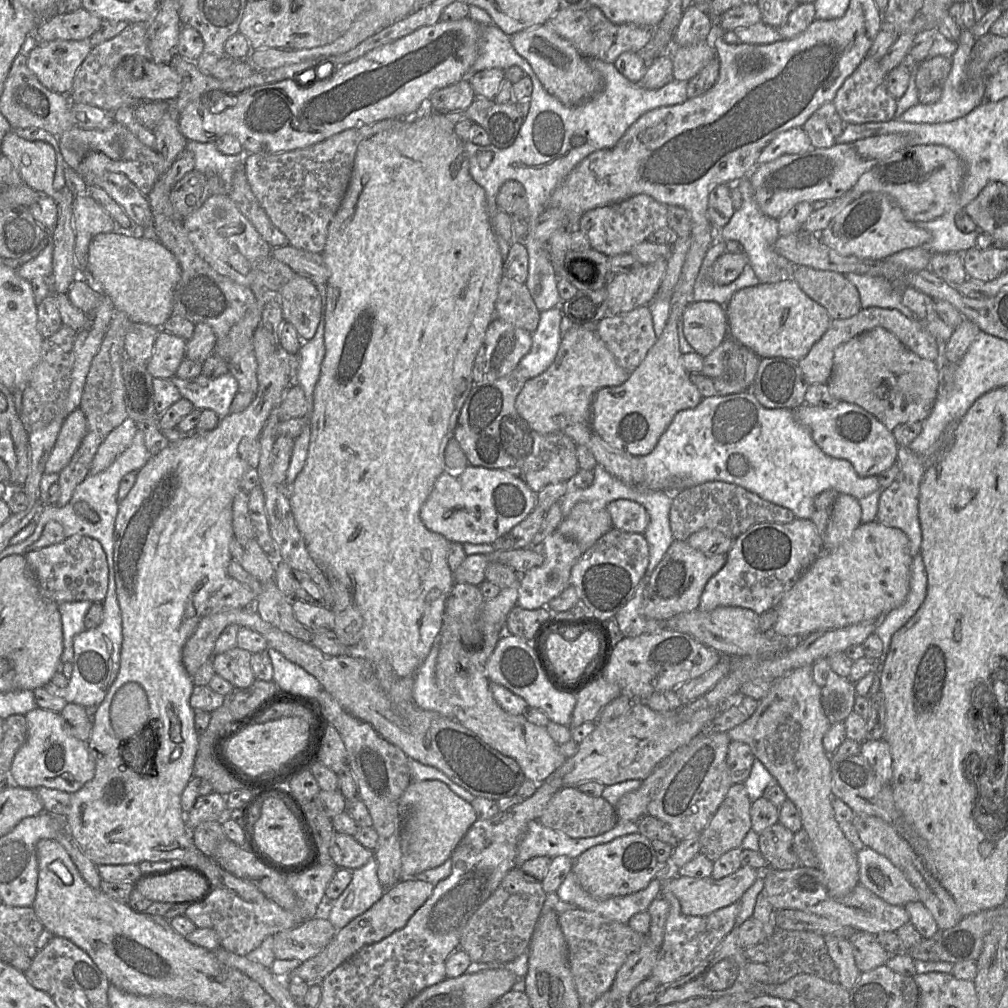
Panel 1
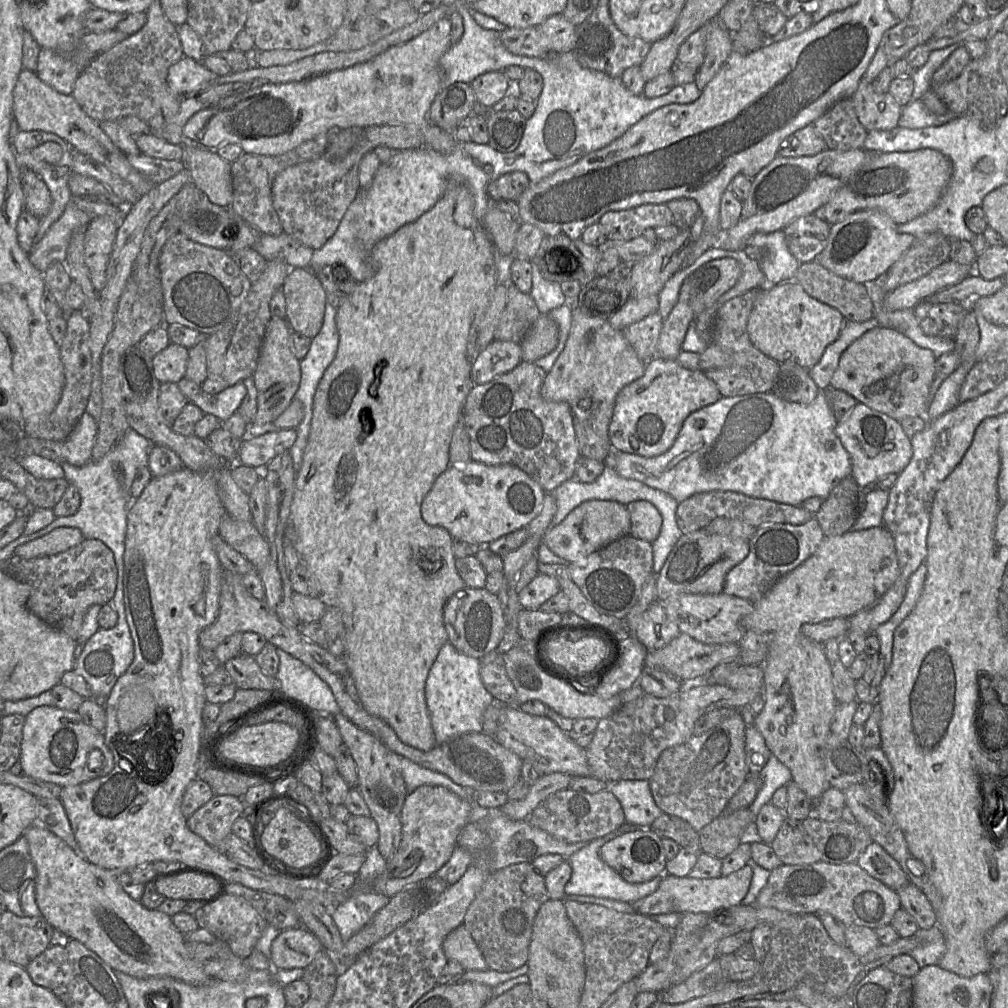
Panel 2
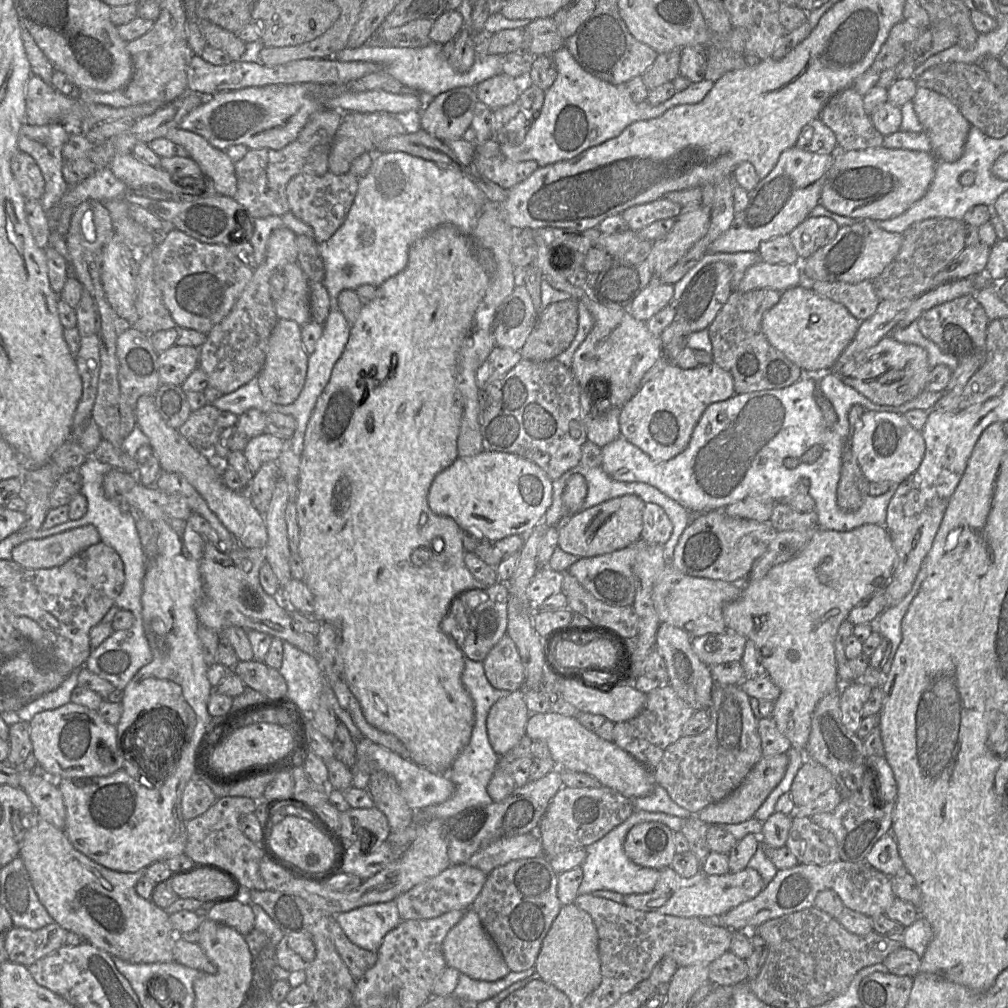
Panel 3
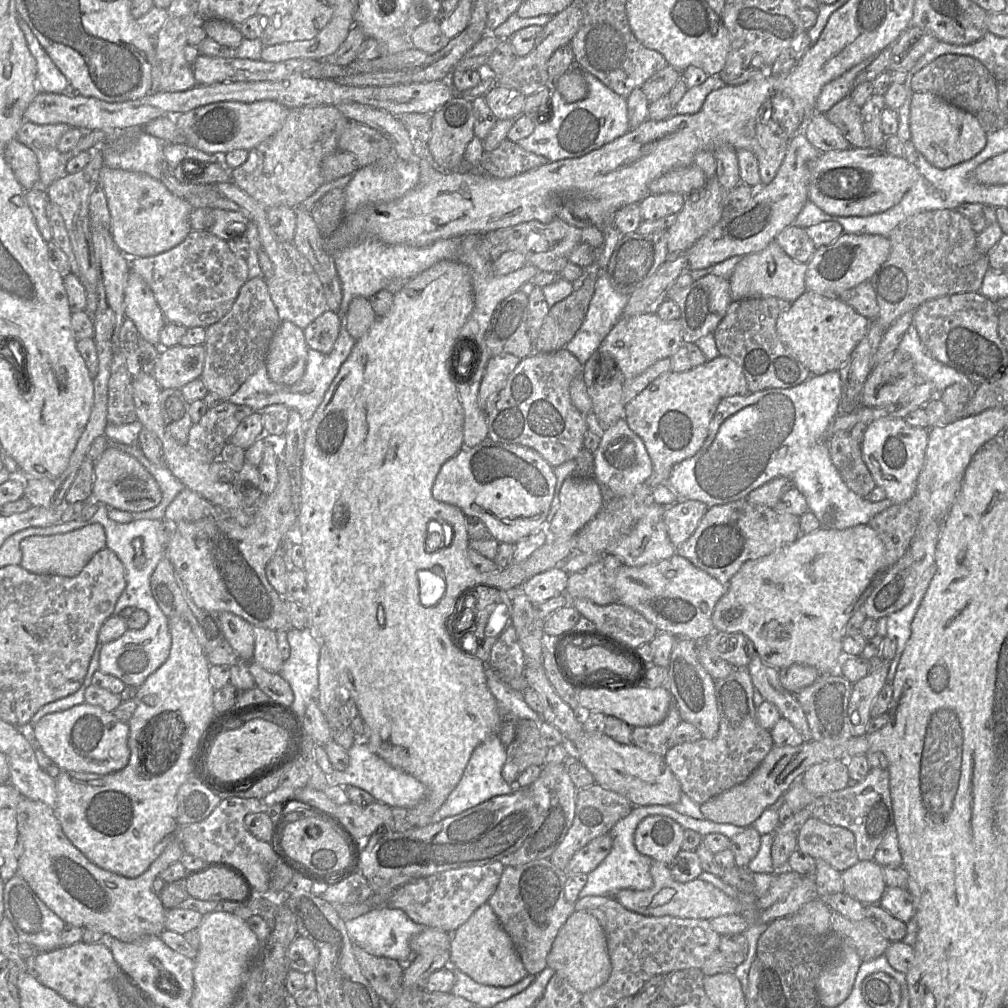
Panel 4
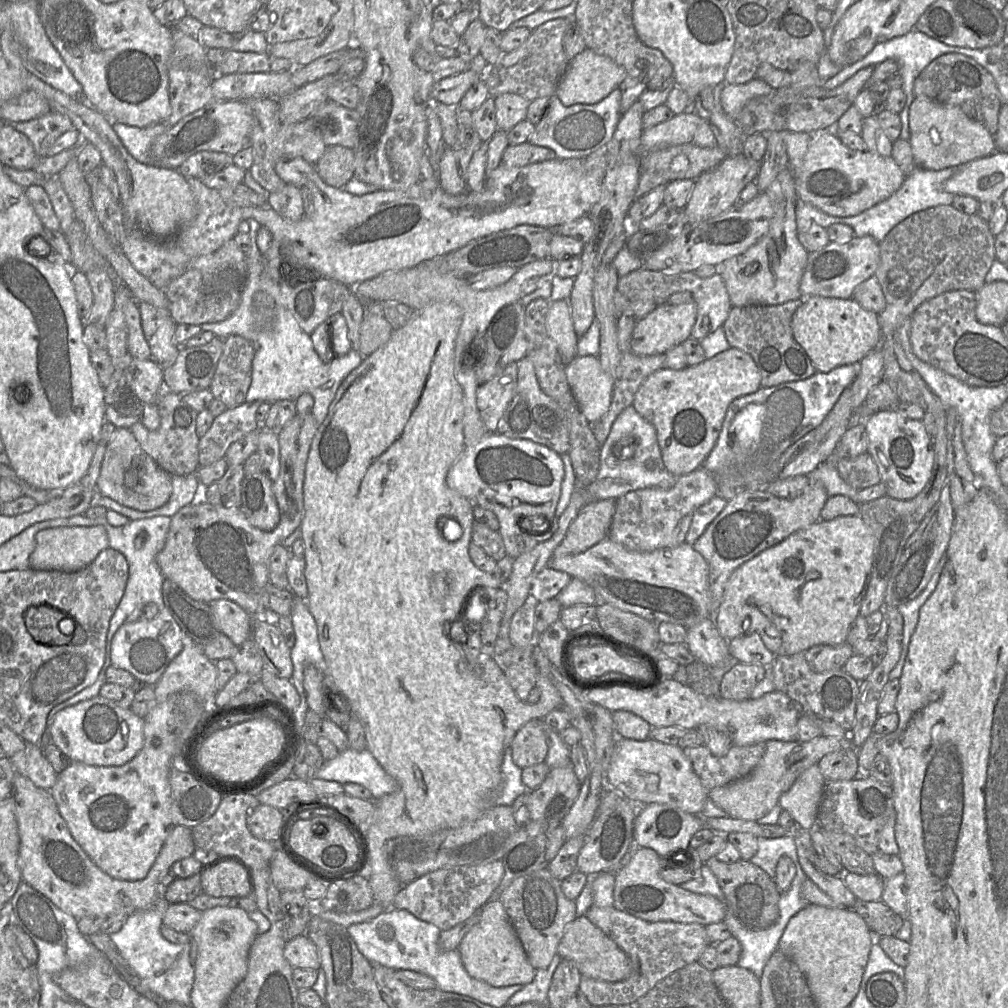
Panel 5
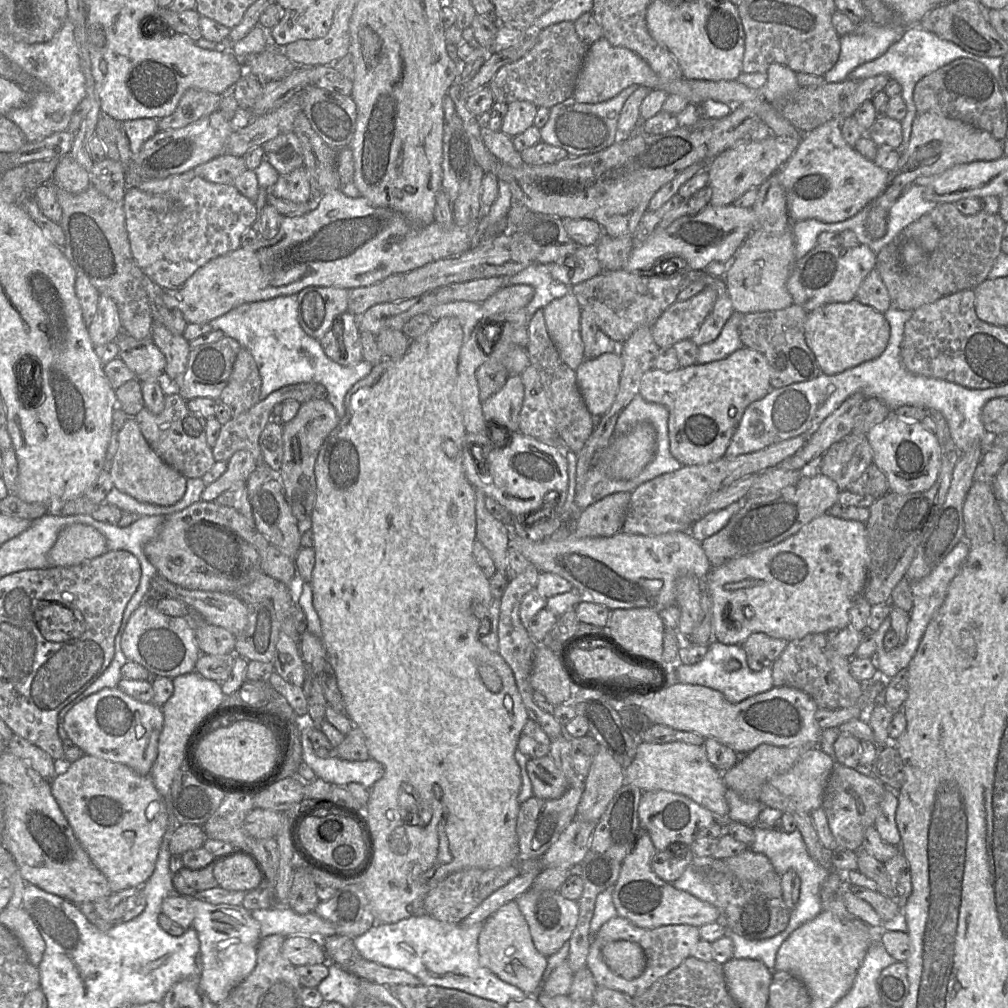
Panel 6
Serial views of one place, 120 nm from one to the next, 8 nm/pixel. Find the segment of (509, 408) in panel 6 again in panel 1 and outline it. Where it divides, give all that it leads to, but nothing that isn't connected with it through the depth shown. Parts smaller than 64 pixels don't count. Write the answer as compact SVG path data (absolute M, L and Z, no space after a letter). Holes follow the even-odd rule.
M495 317L475 357L473 384L490 384L511 373L528 353L531 344L532 333Z

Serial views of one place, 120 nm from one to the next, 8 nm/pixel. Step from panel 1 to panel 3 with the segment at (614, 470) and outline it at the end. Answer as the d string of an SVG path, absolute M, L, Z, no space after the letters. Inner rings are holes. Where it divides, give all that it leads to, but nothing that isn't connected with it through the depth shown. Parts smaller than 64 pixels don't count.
M550 278L547 280L553 288L570 294L571 298L574 298L578 302L582 302L583 304L585 302L586 307L594 319L594 325L591 331L575 351L569 365L575 379L580 385L580 393L587 379L591 380L594 377L605 378L609 381L610 407L622 408L640 387L640 382L644 374L662 357L662 341L660 335L658 336L651 333L646 322L635 319L629 313L628 309L610 308L601 305L590 299L590 293L589 298L586 298L586 287L575 287L570 284L566 278Z

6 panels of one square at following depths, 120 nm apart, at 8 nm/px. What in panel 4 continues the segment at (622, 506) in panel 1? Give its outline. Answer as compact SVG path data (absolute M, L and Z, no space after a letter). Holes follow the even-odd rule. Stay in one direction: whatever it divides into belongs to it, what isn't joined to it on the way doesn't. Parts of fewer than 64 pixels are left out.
M691 499L679 500L666 507L664 522L674 546L680 546L694 533L708 509L709 506L704 502Z

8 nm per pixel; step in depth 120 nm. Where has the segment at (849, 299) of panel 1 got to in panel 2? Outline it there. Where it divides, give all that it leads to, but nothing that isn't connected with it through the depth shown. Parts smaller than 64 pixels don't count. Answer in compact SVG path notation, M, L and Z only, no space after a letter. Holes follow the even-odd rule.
M816 261L801 263L794 281L811 297L838 310L846 321L865 322L874 317L863 283L840 277Z

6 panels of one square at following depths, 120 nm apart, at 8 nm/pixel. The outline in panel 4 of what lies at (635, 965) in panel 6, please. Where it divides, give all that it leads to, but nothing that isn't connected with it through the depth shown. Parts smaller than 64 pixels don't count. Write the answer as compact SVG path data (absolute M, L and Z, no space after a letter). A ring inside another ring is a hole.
M574 911L558 931L547 956L547 966L562 975L581 994L604 984L612 971L607 938L598 919L585 911Z

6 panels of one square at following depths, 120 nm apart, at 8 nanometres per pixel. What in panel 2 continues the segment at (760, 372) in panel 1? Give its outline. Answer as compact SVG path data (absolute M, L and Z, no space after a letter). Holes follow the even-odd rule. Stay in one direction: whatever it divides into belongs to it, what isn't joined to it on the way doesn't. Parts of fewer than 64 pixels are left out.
M786 361L780 363L771 392L787 401L808 404L816 399L819 388L807 369Z

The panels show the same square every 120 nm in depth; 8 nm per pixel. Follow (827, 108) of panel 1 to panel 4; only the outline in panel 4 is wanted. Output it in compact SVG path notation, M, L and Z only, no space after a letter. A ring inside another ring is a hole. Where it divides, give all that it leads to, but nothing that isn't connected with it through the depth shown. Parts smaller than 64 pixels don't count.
M850 94L837 102L826 116L850 142L851 147L870 147L863 131L861 107L855 104Z

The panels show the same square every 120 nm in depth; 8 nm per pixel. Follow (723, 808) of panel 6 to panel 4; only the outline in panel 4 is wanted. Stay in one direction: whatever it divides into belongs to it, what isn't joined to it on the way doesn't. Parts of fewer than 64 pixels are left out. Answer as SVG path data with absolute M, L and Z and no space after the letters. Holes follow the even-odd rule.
M585 733L571 748L585 767L593 774L595 782L607 790L624 796L633 806L674 805L682 796L680 783L667 766L664 757L647 752L633 744L622 744L606 734Z

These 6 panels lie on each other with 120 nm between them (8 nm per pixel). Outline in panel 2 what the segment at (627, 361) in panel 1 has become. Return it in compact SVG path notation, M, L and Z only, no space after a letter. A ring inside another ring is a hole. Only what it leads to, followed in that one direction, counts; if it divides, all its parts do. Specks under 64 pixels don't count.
M655 312L621 330L638 357L646 364L654 357L663 322L662 316Z

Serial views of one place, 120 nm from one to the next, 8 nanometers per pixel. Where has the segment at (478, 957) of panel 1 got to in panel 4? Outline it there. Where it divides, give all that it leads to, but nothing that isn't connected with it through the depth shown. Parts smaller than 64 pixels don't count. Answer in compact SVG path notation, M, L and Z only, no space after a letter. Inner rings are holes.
M549 859L536 860L517 867L506 866L495 892L487 901L510 936L525 969L530 974L537 975L547 966L547 956L558 931L575 911L574 903L565 899L564 887L567 876L566 871L553 865Z

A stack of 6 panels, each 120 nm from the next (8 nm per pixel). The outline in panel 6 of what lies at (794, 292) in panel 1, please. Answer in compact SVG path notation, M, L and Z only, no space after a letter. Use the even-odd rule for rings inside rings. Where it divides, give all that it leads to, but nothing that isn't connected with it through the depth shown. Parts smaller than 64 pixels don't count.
M854 299L847 303L822 305L809 312L804 334L822 373L831 376L877 359L888 345L890 325L883 313Z

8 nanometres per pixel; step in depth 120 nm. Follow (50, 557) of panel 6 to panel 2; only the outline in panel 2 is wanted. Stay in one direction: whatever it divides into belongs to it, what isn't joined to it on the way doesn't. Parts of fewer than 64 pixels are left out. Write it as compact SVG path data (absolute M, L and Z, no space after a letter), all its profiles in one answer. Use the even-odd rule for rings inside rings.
M59 527L48 534L19 546L14 555L34 559L55 555L80 544L85 538L78 528Z

